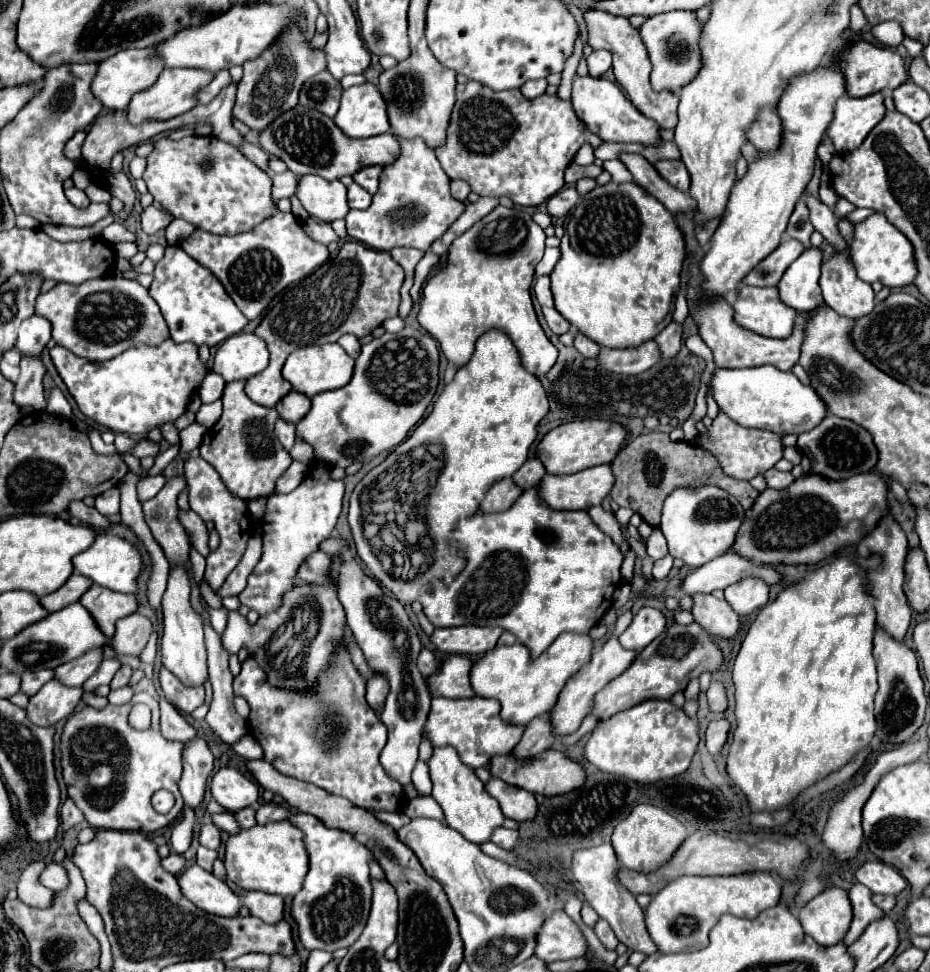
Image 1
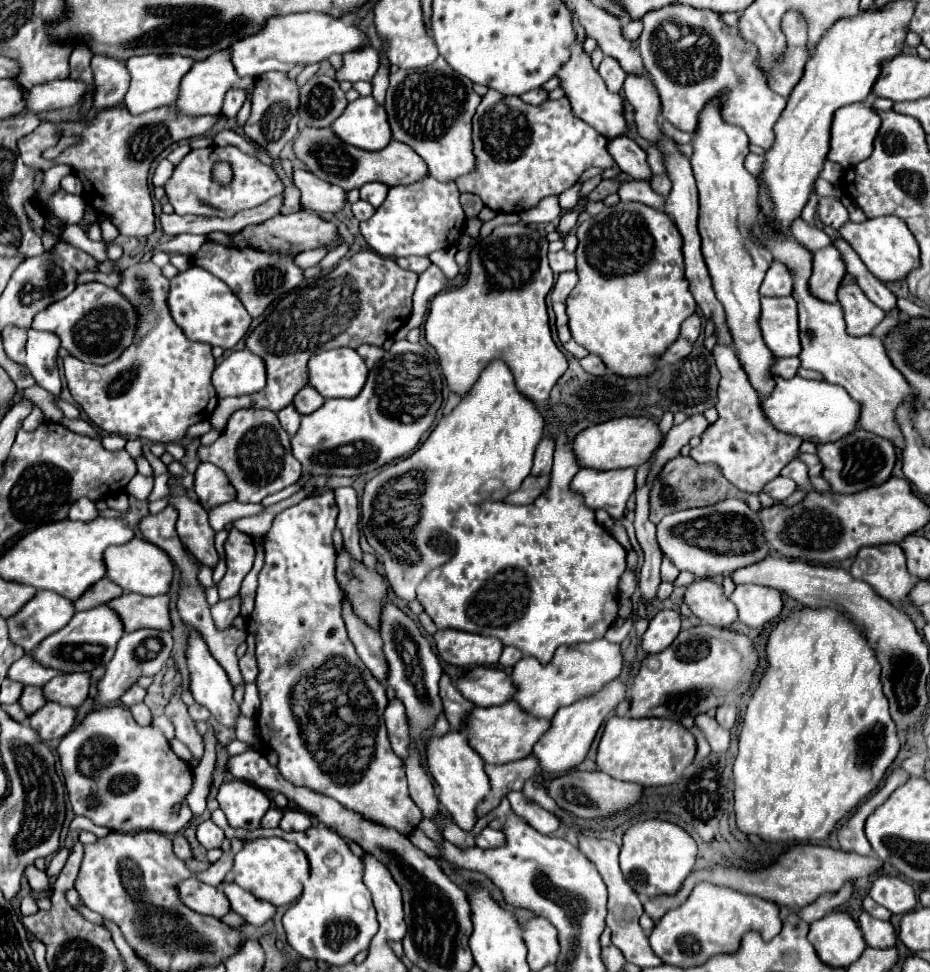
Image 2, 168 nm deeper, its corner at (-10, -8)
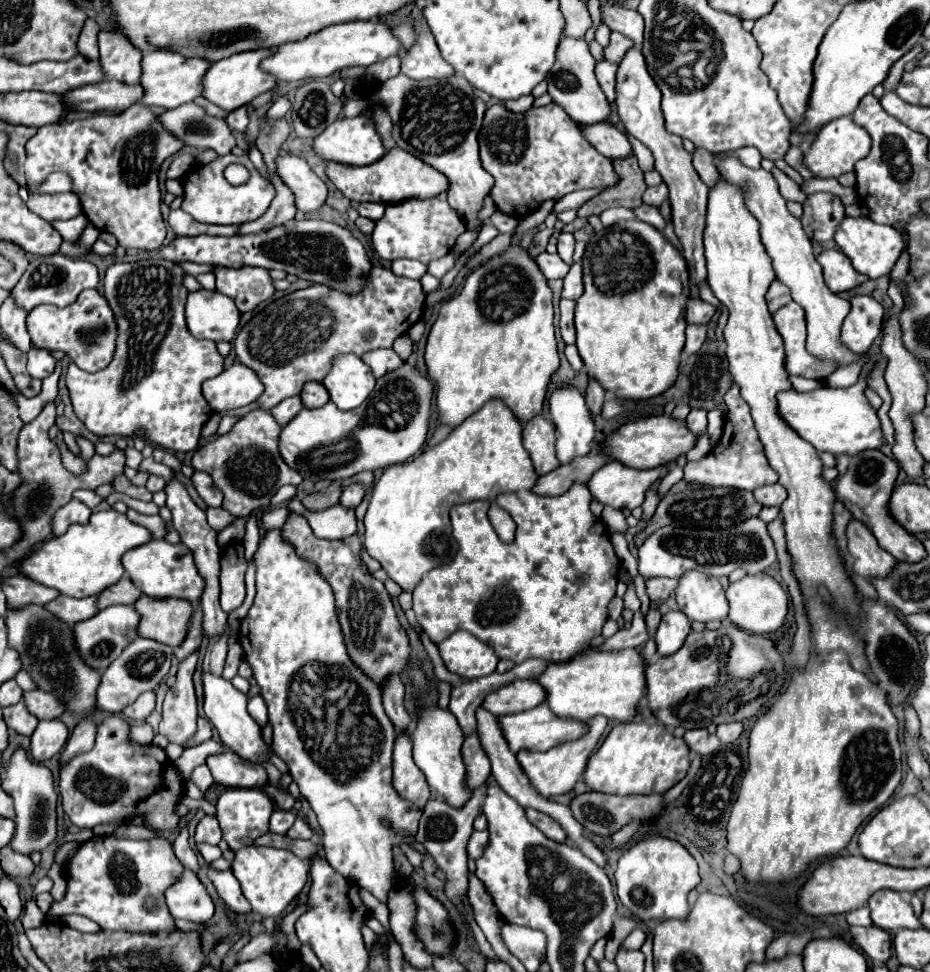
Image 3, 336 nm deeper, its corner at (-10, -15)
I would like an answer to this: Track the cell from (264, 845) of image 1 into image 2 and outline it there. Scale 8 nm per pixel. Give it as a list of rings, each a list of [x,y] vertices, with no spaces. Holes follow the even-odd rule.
[[[256,838],[246,842],[244,848],[234,858],[234,874],[236,884],[260,900],[266,900],[274,906],[292,904],[308,878],[308,858],[304,852],[294,844],[282,838]]]

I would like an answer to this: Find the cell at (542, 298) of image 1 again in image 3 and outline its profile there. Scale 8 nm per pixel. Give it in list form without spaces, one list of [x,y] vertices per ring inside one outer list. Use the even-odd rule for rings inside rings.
[[[572,263],[568,275],[564,277],[564,289],[562,289],[562,299],[578,299],[582,295],[582,265]]]

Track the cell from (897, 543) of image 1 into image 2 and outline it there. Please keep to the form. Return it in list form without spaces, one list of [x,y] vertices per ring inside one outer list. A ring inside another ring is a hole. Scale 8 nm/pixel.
[[[880,544],[860,548],[850,574],[868,582],[880,596],[886,596],[898,608],[912,590],[912,576],[906,570],[906,556],[898,544]]]

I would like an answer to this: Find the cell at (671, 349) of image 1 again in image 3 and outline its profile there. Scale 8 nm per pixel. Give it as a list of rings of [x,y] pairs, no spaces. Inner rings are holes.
[[[692,299],[688,301],[688,309],[686,309],[686,323],[700,323],[706,325],[712,319],[712,311],[716,311],[712,305],[708,305],[702,299]]]

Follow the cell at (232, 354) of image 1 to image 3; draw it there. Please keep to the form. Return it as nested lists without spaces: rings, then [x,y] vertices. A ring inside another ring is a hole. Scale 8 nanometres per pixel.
[[[242,363],[224,369],[220,375],[204,381],[202,393],[212,411],[250,405],[264,391],[258,375]]]

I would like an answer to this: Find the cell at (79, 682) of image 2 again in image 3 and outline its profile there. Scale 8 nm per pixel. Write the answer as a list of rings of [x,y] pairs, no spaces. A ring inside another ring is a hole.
[[[40,689],[24,693],[24,701],[26,701],[28,711],[36,715],[38,719],[58,719],[66,711],[64,703],[60,705],[56,695],[48,691],[40,691]]]

